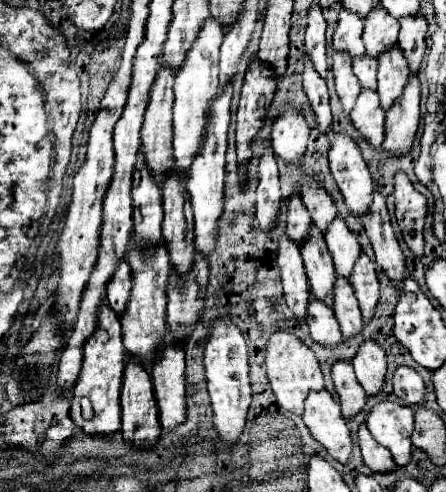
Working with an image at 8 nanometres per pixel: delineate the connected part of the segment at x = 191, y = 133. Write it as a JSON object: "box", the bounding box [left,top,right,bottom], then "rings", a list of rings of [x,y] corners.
{"box":[174,17,222,173],"rings":[[[208,17],[198,39],[186,55],[184,65],[176,73],[174,83],[174,157],[178,173],[190,173],[194,153],[202,149],[202,137],[206,133],[206,113],[210,113],[210,101],[218,93],[218,49],[222,45],[222,27]]]}

